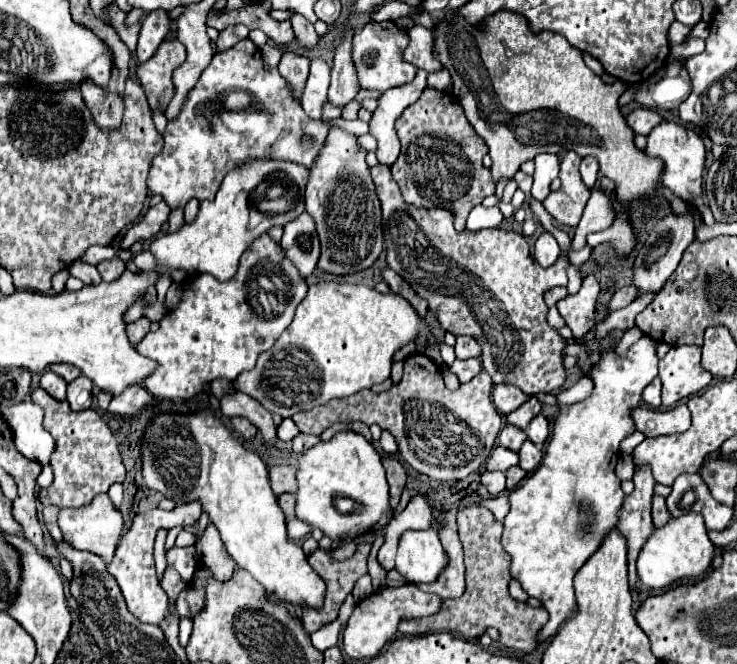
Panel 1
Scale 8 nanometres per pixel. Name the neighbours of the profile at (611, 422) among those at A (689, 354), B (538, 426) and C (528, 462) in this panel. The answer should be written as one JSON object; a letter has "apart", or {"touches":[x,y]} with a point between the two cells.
{"A":{"touches":[657,367]},"B":{"touches":[548,437]},"C":{"touches":[539,463]}}

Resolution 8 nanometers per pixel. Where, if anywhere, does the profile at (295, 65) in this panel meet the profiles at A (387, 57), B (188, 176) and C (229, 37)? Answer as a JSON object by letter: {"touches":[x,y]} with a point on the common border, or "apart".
{"A":"apart","B":{"touches":[288,83]},"C":"apart"}

